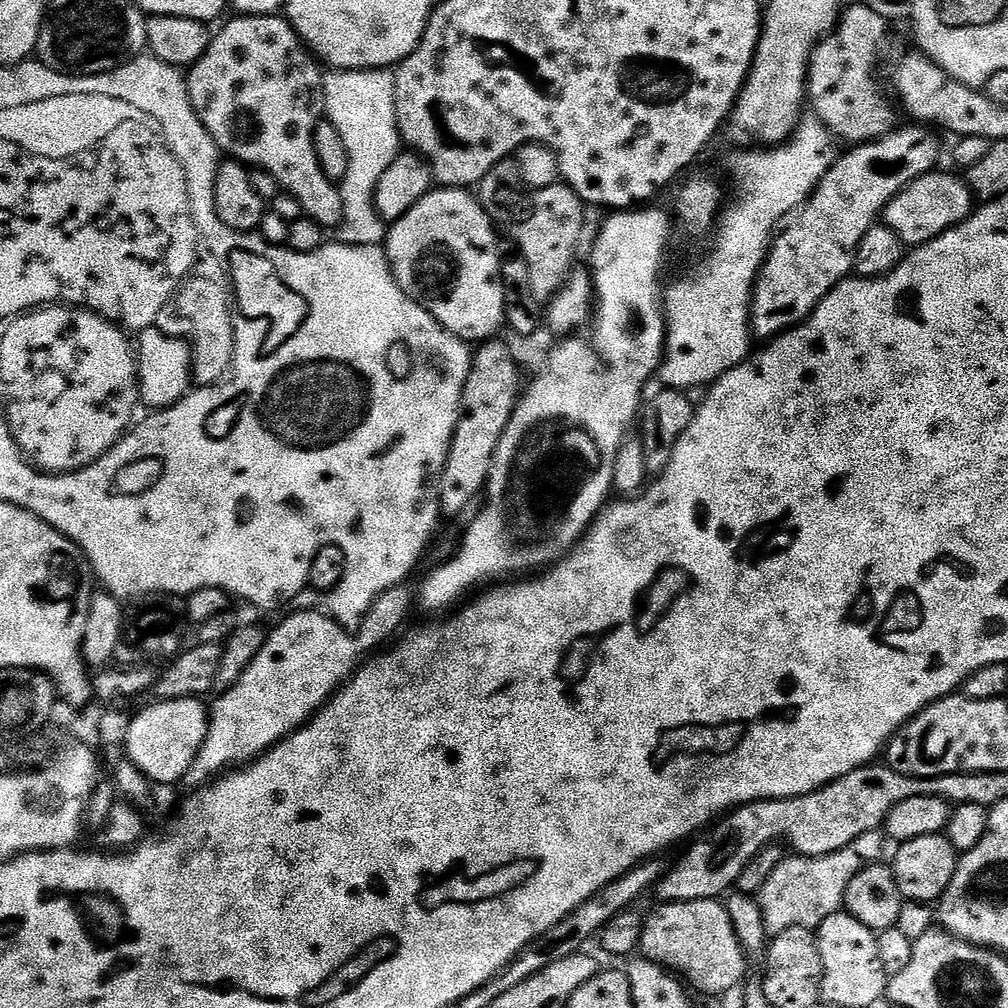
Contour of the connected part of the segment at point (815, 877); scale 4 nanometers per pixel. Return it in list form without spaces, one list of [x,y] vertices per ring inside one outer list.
[[[883,831],[867,832],[862,838],[854,838],[850,846],[842,846],[842,850],[834,850],[834,854],[825,856],[789,855],[780,865],[766,886],[758,894],[762,922],[769,937],[782,934],[791,928],[819,929],[830,914],[841,911],[844,907],[846,890],[854,879],[854,874],[861,872],[866,866],[877,863],[884,852],[886,836]]]

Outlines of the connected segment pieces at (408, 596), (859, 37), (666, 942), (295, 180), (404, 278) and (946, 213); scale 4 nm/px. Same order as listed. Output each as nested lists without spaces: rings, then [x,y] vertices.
[[[408,582],[395,584],[393,588],[380,593],[369,603],[367,610],[362,614],[364,625],[361,626],[356,640],[352,640],[344,624],[334,623],[323,612],[294,612],[285,615],[285,620],[276,629],[268,632],[262,650],[258,650],[258,658],[250,662],[250,666],[238,678],[238,682],[234,682],[230,690],[219,693],[215,697],[216,701],[210,704],[208,733],[202,742],[200,753],[196,755],[196,760],[185,774],[183,783],[189,784],[189,789],[199,790],[225,770],[235,770],[245,764],[251,764],[256,757],[263,756],[275,744],[282,743],[290,733],[297,732],[303,724],[308,723],[327,700],[352,679],[353,672],[365,654],[383,649],[405,627],[403,624],[408,620],[408,611],[411,610],[412,604],[414,608],[414,588],[410,585]]]
[[[852,2],[844,9],[836,27],[812,51],[806,81],[810,108],[812,104],[816,111],[813,112],[815,119],[821,120],[837,141],[845,140],[845,145],[855,146],[881,140],[897,127],[897,109],[885,89],[876,85],[876,63],[888,40],[888,28],[889,21],[879,17],[868,8],[867,3]]]
[[[719,899],[664,902],[645,917],[640,950],[643,957],[679,974],[702,994],[720,996],[745,981],[745,951],[737,938],[727,907]]]
[[[237,15],[235,19],[213,35],[206,54],[187,69],[190,102],[225,157],[266,170],[287,195],[298,198],[307,219],[318,222],[325,230],[336,230],[343,220],[342,194],[334,181],[326,178],[314,150],[314,130],[325,115],[325,73],[320,72],[321,65],[283,15]]]
[[[437,187],[431,192],[427,192],[418,203],[416,203],[408,213],[398,221],[395,221],[387,229],[386,251],[388,253],[388,265],[392,268],[394,278],[398,282],[398,286],[404,291],[415,304],[420,304],[425,310],[438,321],[447,332],[454,334],[458,339],[465,342],[487,342],[493,338],[499,337],[500,327],[505,327],[504,318],[504,291],[502,290],[502,278],[500,277],[500,261],[502,259],[502,251],[496,245],[497,229],[494,227],[491,218],[486,214],[486,210],[480,205],[479,199],[467,188],[446,188]]]
[[[933,170],[910,182],[884,206],[883,223],[887,224],[906,246],[928,244],[946,230],[961,224],[974,211],[974,197],[967,183],[948,172]]]

